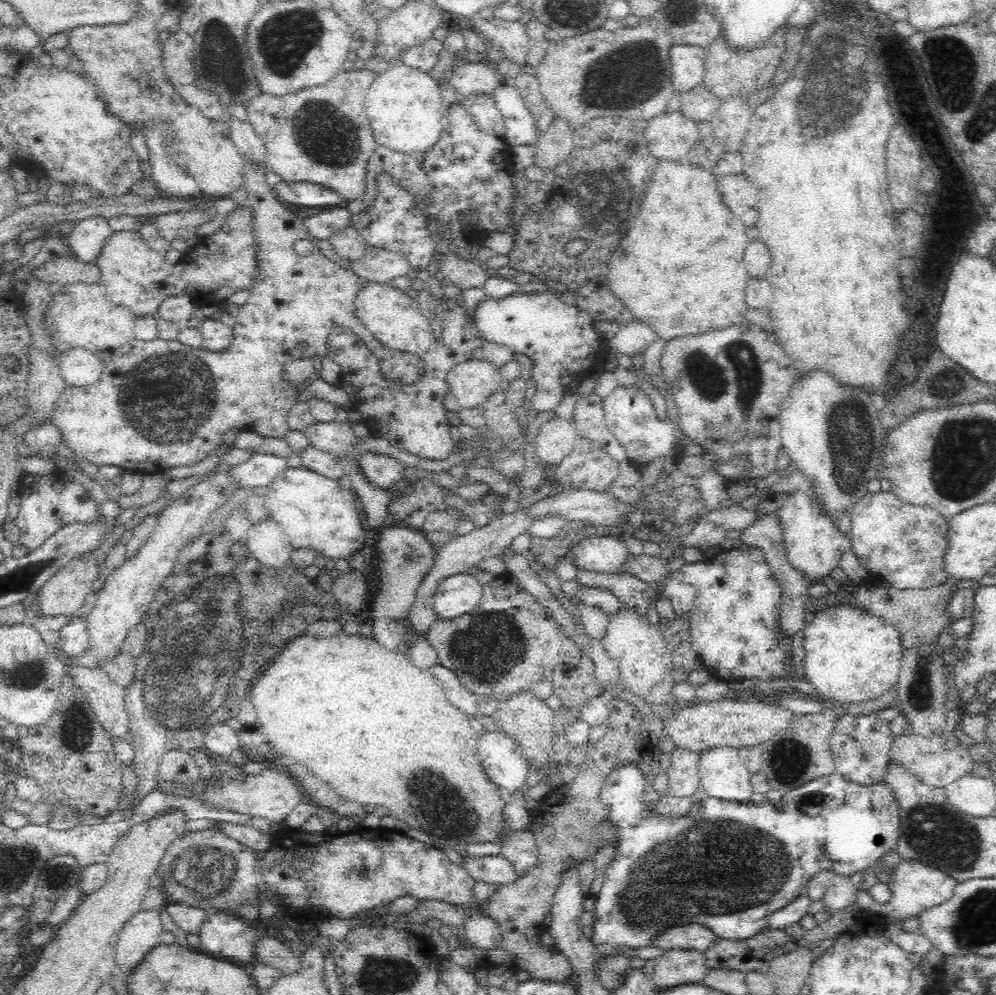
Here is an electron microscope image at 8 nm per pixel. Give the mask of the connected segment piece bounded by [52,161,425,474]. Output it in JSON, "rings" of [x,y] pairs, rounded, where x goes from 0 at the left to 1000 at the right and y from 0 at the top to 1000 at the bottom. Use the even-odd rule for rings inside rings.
{"rings":[[[246,162],[244,173],[244,187],[248,191],[247,205],[252,208],[254,213],[253,233],[258,245],[258,266],[259,275],[254,283],[253,289],[250,291],[249,299],[247,304],[239,309],[239,317],[236,322],[236,327],[233,330],[234,341],[231,348],[221,354],[212,354],[211,352],[203,351],[200,349],[188,349],[181,343],[166,343],[161,339],[152,343],[142,343],[139,341],[132,342],[127,346],[123,346],[119,351],[116,351],[112,356],[103,360],[104,370],[102,372],[102,378],[100,382],[94,386],[94,388],[86,388],[86,390],[67,388],[67,390],[60,396],[53,412],[53,426],[59,431],[61,435],[63,445],[74,454],[74,456],[80,460],[85,460],[85,468],[89,471],[93,469],[102,468],[105,466],[117,468],[123,470],[126,473],[159,476],[165,474],[170,470],[179,470],[179,467],[194,467],[199,463],[205,463],[211,461],[211,454],[221,449],[223,446],[223,438],[226,434],[238,430],[240,432],[254,433],[256,436],[265,440],[286,441],[286,438],[291,430],[288,426],[288,416],[290,412],[295,409],[301,399],[307,387],[295,388],[294,386],[284,382],[284,370],[289,364],[295,362],[305,362],[305,360],[313,361],[316,358],[321,360],[327,360],[330,358],[329,352],[329,336],[334,329],[341,328],[347,329],[356,334],[361,342],[365,343],[365,346],[371,351],[373,355],[382,363],[382,371],[384,372],[384,379],[398,385],[405,385],[406,387],[412,387],[421,384],[425,380],[425,374],[427,372],[426,364],[422,359],[413,356],[412,354],[396,354],[391,350],[388,350],[383,344],[380,344],[369,331],[363,326],[363,323],[356,317],[355,302],[360,293],[369,285],[367,281],[361,279],[358,275],[353,273],[351,269],[341,268],[338,261],[333,261],[327,254],[327,251],[321,251],[319,249],[319,240],[315,239],[307,231],[304,226],[304,220],[301,220],[297,215],[293,214],[290,210],[287,210],[277,200],[277,194],[271,189],[271,186],[267,183],[266,176],[268,175],[266,169],[258,169],[254,167],[251,162]],[[298,241],[311,241],[314,245],[314,250],[311,255],[307,257],[301,257],[295,251],[295,244]],[[304,344],[307,346],[306,351],[301,351],[299,346]]]}

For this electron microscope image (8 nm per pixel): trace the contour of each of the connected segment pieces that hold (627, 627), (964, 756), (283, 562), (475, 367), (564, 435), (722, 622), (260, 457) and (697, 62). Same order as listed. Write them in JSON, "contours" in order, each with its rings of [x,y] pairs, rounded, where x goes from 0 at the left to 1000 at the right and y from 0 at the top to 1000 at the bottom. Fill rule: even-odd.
{"contours":[[[[622,610],[611,619],[609,636],[604,641],[604,647],[620,669],[624,688],[647,703],[650,711],[666,708],[671,712],[679,708],[674,696],[679,687],[675,681],[674,657],[669,653],[669,643],[664,634],[649,622],[649,618],[641,618],[635,612]]],[[[913,736],[898,741],[893,752],[893,764],[913,774],[926,787],[947,793],[951,788],[974,778],[979,767],[972,753],[958,743],[947,744],[944,740],[928,741]]],[[[272,521],[249,529],[246,546],[255,563],[265,570],[279,573],[293,570],[291,556],[295,551],[291,549],[281,529]]],[[[476,361],[460,366],[448,378],[448,385],[464,411],[483,409],[506,384],[502,370]]],[[[558,418],[544,426],[537,441],[536,455],[541,464],[549,466],[552,471],[574,454],[579,440],[574,422]]],[[[741,547],[738,551],[725,553],[710,563],[698,566],[689,566],[681,574],[677,574],[668,581],[668,588],[663,592],[663,594],[666,599],[673,603],[676,613],[681,621],[686,617],[690,617],[692,619],[692,641],[694,644],[694,650],[703,658],[705,670],[709,671],[720,682],[728,686],[735,685],[735,683],[745,683],[745,681],[765,681],[765,683],[771,683],[771,681],[775,681],[775,679],[785,679],[785,677],[788,676],[788,673],[795,668],[795,666],[793,666],[795,665],[795,653],[791,651],[792,644],[786,644],[786,648],[783,647],[783,634],[781,632],[781,622],[785,607],[785,590],[781,585],[780,580],[777,579],[777,576],[773,573],[767,556],[765,556],[762,551]],[[787,666],[789,666],[789,671],[787,671],[787,673],[783,673],[783,667]]],[[[256,455],[248,463],[230,470],[231,479],[241,490],[253,489],[263,494],[272,482],[287,470],[287,461],[275,456]]],[[[680,44],[672,50],[674,66],[673,80],[678,95],[695,90],[705,83],[710,50],[690,44]]]]}

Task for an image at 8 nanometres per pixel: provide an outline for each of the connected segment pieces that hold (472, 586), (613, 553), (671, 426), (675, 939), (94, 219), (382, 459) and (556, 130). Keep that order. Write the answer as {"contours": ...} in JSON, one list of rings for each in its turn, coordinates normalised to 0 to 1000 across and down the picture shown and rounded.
{"contours":[[[[471,576],[448,580],[436,598],[436,615],[442,622],[455,622],[472,616],[480,609],[485,596],[484,587]]],[[[600,539],[584,542],[573,550],[579,573],[621,575],[633,557],[627,543],[620,539]]],[[[637,389],[618,390],[605,402],[605,408],[609,433],[618,440],[624,450],[627,449],[633,466],[643,471],[655,462],[667,462],[675,453],[681,456],[681,462],[683,461],[685,456],[682,452],[685,434],[683,428],[671,420],[663,422],[652,398],[646,393]]],[[[695,928],[663,936],[654,945],[654,950],[669,956],[673,954],[689,954],[707,959],[708,955],[719,944],[720,941],[709,930]]],[[[91,217],[73,224],[68,236],[69,256],[83,264],[94,263],[112,234],[108,222],[102,217]]],[[[368,453],[359,460],[359,469],[363,477],[382,489],[384,492],[392,492],[394,486],[407,481],[407,469],[402,463],[381,455]]],[[[556,119],[536,145],[535,166],[544,171],[556,172],[573,155],[576,148],[574,136],[575,132],[572,131],[567,119]]]]}

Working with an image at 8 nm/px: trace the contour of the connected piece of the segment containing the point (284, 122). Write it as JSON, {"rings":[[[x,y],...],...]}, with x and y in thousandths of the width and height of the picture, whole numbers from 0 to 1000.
{"rings":[[[367,68],[340,70],[329,83],[306,88],[299,93],[285,96],[269,95],[263,91],[248,103],[250,124],[264,143],[270,172],[274,172],[283,182],[311,183],[322,186],[341,195],[349,203],[357,201],[367,191],[367,167],[369,158],[377,150],[370,121],[365,117],[365,101],[380,74]]]}

